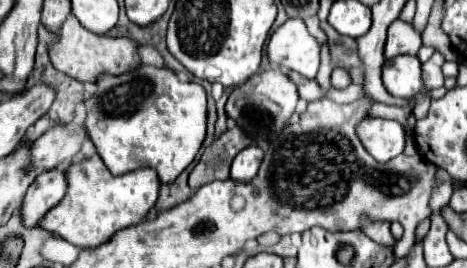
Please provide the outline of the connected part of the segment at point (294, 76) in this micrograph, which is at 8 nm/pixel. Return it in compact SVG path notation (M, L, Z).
M288 73L288 77L296 83L298 93L300 93L302 99L306 99L306 101L316 101L316 99L322 97L322 89L320 89L320 85L318 85L316 81L310 83L306 77L300 77L298 73Z

